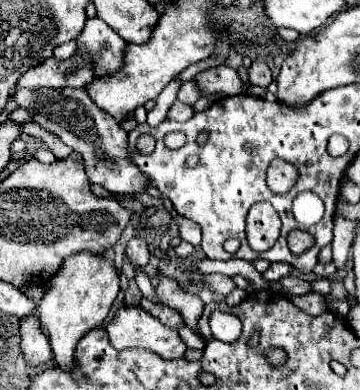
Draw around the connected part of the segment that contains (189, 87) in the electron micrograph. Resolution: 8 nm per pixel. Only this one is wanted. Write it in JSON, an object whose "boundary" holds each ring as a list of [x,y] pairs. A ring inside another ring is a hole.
{"boundary":[[[194,80],[184,82],[182,88],[180,88],[180,92],[178,92],[178,100],[192,106],[198,98],[202,98],[202,94],[200,94],[200,90],[196,90],[196,86],[198,86],[198,82],[194,82]]]}

